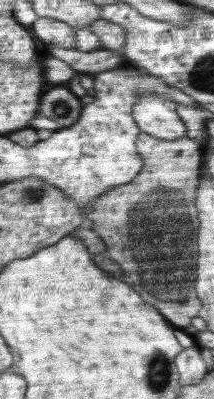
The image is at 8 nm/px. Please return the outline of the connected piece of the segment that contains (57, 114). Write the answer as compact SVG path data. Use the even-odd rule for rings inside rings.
M67 85L46 89L41 96L39 113L58 123L60 129L78 121L86 100L81 100Z

